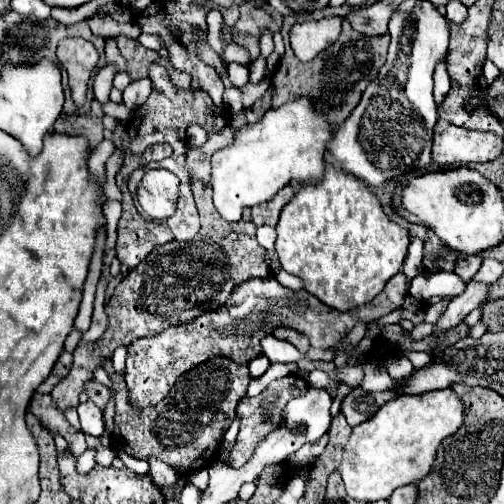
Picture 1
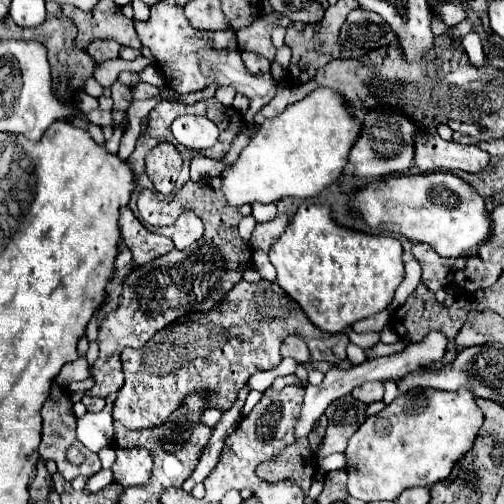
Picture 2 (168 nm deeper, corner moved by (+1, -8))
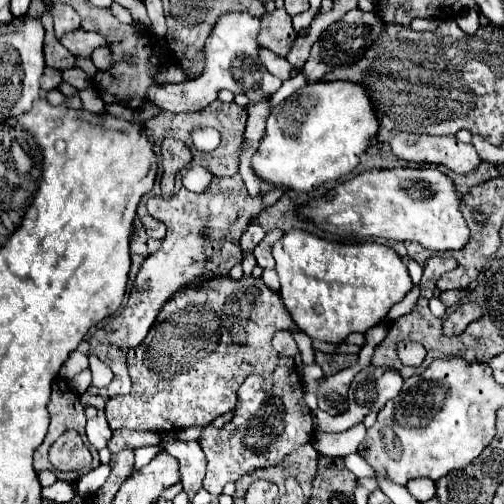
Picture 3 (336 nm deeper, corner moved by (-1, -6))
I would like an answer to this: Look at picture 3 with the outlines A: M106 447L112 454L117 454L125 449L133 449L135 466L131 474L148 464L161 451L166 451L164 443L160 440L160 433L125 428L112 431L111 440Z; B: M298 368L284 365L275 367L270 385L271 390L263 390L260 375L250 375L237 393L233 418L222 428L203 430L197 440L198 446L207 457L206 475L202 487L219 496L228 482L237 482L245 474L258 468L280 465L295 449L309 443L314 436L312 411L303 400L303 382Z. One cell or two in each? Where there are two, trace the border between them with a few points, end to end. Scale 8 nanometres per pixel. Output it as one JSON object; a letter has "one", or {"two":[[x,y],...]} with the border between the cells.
{"A":{"two":[[160,441],[146,445],[133,449]]},"B":"one"}

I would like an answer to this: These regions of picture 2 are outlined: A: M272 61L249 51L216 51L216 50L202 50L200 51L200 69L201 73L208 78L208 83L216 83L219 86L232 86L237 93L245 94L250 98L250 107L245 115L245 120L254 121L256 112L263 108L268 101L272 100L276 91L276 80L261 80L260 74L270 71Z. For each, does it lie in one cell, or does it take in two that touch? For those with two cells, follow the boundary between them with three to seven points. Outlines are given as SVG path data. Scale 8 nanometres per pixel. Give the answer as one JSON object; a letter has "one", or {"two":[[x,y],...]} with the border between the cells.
{"A":{"two":[[240,51],[239,58],[243,65],[253,74]]}}

